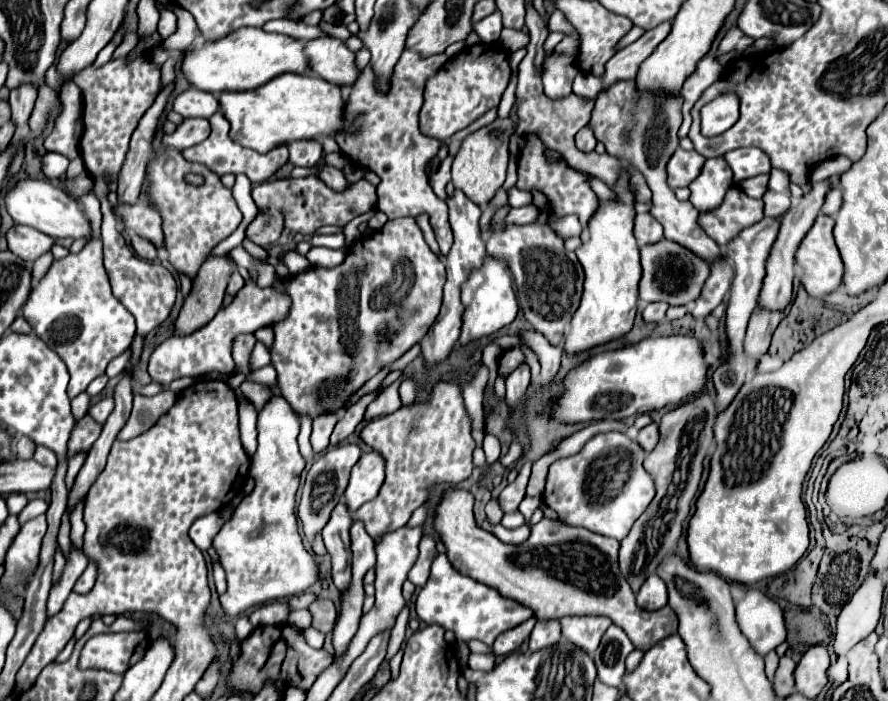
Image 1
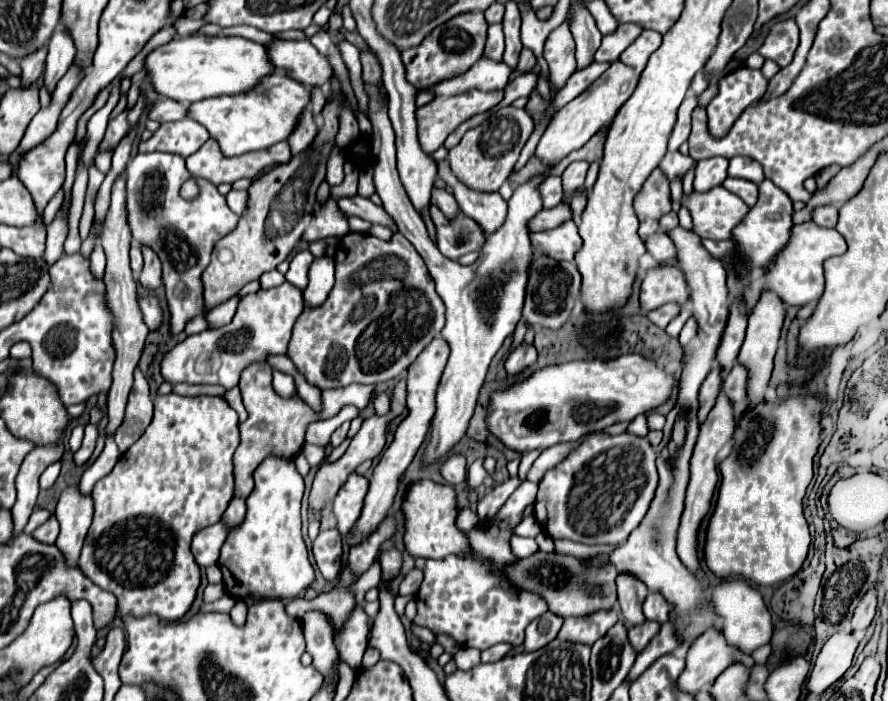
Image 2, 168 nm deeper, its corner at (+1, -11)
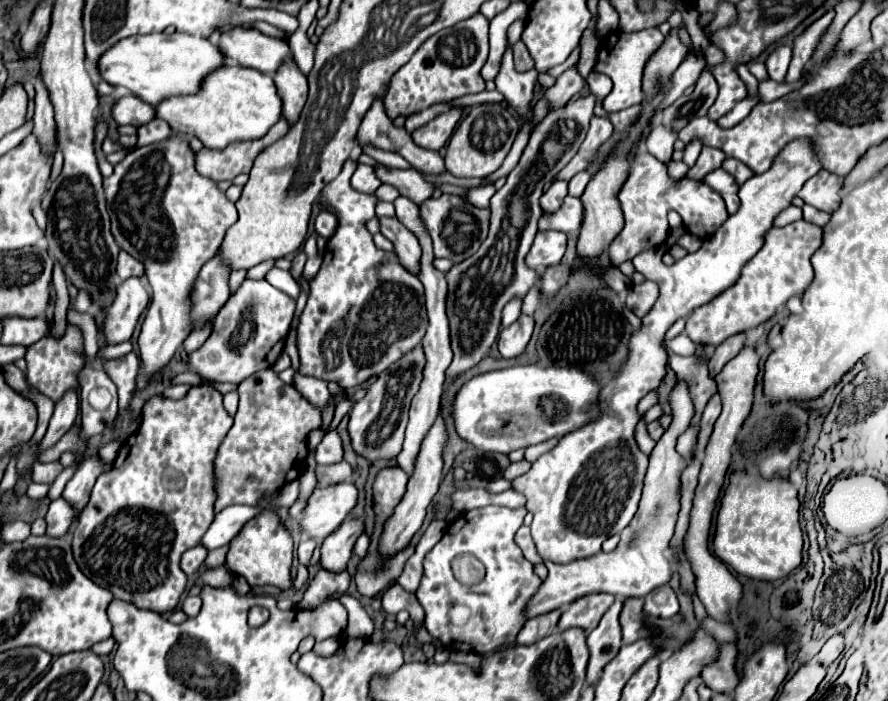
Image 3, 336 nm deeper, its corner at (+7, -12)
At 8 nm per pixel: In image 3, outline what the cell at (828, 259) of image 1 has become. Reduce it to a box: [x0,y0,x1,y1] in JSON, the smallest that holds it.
[686,219,822,347]

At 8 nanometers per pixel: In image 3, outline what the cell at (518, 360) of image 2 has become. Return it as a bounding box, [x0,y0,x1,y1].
[498,315,534,359]

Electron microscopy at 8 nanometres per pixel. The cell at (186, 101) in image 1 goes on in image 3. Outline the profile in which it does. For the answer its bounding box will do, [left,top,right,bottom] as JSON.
[112,95,156,125]

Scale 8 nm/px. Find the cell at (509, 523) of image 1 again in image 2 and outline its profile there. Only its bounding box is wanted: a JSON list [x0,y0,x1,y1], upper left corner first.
[516,516,542,538]

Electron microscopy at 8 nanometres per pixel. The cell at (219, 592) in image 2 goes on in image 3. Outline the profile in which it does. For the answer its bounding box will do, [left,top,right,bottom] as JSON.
[182,595,202,617]

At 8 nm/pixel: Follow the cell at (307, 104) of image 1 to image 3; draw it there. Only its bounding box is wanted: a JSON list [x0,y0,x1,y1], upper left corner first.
[156,65,282,151]

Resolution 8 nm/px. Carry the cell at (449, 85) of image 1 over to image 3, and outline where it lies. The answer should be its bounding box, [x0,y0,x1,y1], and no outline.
[412,107,464,151]

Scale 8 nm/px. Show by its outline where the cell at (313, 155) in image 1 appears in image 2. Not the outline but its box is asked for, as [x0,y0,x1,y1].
[288,108,318,154]

